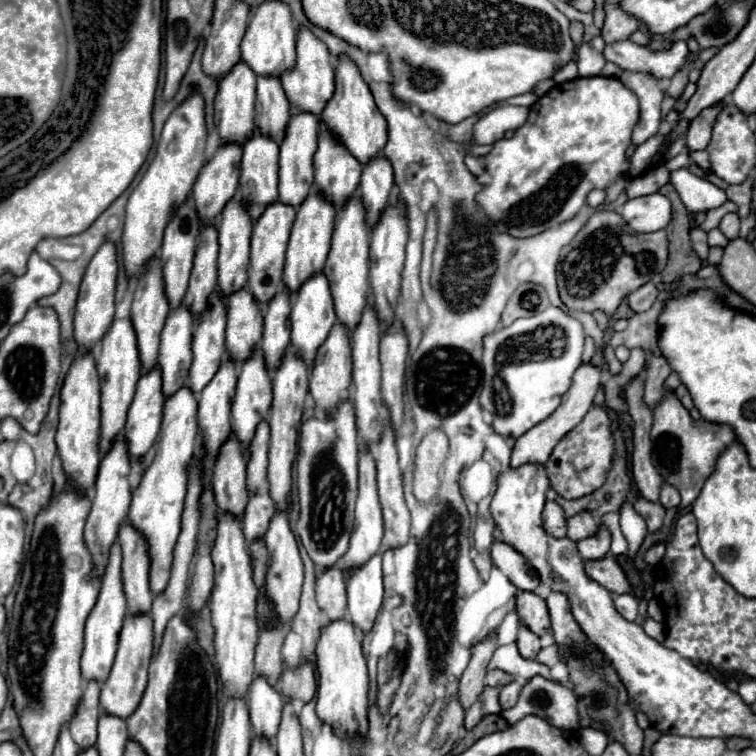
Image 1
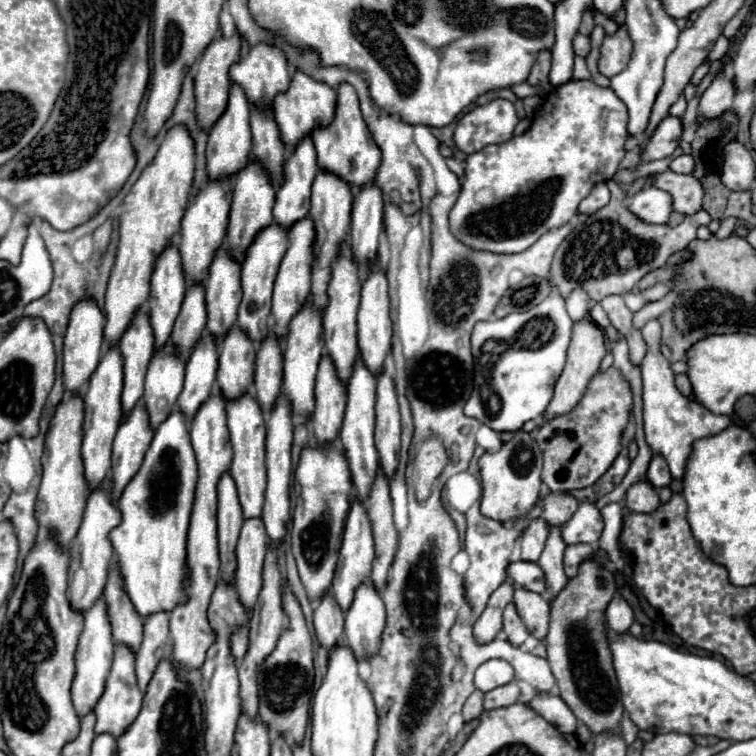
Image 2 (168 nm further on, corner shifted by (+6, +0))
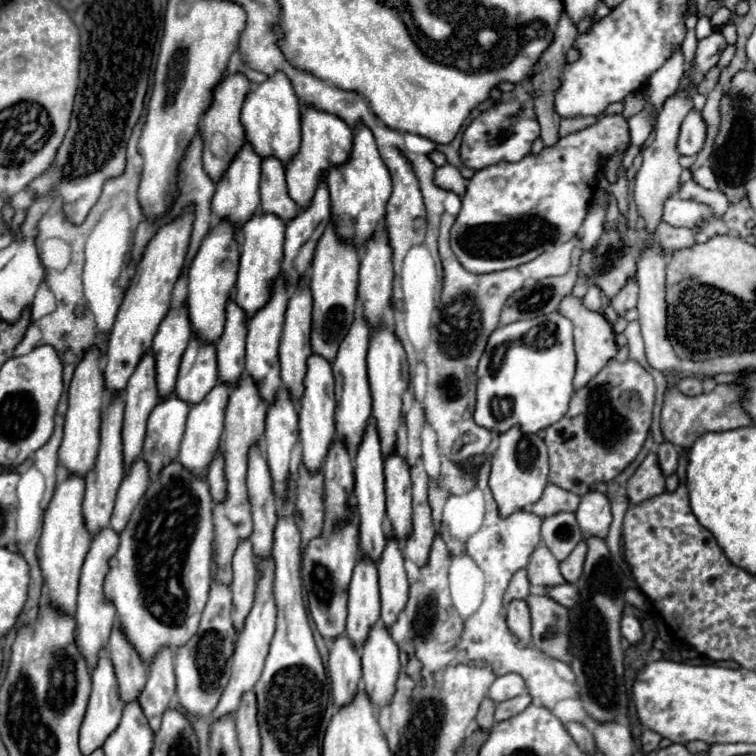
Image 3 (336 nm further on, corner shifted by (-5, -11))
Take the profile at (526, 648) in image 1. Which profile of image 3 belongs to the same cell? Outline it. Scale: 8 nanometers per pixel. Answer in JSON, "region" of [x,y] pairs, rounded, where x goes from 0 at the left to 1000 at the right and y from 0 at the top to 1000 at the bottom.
{"region":[[[677,795],[672,800],[672,832],[685,843],[688,851],[701,853],[704,840],[701,840],[701,808],[696,795]]]}

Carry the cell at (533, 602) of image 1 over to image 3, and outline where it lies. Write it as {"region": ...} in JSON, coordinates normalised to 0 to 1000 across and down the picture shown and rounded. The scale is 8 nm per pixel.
{"region":[[[701,787],[696,798],[704,813],[704,853],[751,877],[751,806],[722,787]]]}

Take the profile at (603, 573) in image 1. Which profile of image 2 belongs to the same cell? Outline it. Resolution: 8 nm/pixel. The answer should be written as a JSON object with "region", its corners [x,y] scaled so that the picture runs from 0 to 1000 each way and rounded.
{"region":[[[753,720],[747,728],[747,741],[745,741],[745,751],[750,765],[758,765],[763,759],[763,746],[774,738],[784,735],[784,722],[782,720]]]}

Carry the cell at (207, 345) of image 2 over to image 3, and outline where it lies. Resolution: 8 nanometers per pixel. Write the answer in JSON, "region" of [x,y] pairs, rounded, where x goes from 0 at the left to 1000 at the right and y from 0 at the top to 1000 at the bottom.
{"region":[[[286,507],[286,512],[280,512],[280,517],[270,525],[270,533],[259,533],[259,538],[251,541],[249,546],[249,560],[246,560],[246,573],[238,589],[238,599],[235,599],[235,610],[257,623],[270,628],[270,620],[275,618],[275,612],[280,610],[286,594],[291,591],[291,581],[294,581],[294,567],[296,567],[296,541],[302,533],[302,520],[304,512],[299,507]]]}

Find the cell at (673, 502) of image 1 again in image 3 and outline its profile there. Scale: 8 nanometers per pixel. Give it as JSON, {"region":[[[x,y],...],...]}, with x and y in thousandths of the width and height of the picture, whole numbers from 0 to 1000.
{"region":[[[876,586],[870,591],[870,610],[873,610],[873,620],[878,623],[878,628],[889,628],[894,626],[894,618],[897,618],[897,594],[889,589],[889,586]]]}

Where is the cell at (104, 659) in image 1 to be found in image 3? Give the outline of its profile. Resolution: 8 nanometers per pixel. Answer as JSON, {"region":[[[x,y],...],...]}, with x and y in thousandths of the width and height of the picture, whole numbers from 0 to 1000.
{"region":[[[138,856],[122,885],[122,919],[106,962],[106,993],[111,999],[138,985],[140,975],[156,962],[161,938],[164,930],[159,930],[159,917],[153,914],[153,893],[148,893],[148,877],[143,877],[143,858]]]}

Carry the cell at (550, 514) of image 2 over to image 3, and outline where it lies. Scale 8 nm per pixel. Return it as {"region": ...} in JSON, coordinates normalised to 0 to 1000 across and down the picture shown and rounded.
{"region":[[[725,639],[725,644],[720,647],[720,655],[712,665],[706,665],[701,671],[701,676],[717,687],[722,684],[730,684],[741,676],[751,676],[751,679],[762,679],[762,671],[767,668],[767,657],[754,652],[754,649],[746,649],[730,639]]]}

